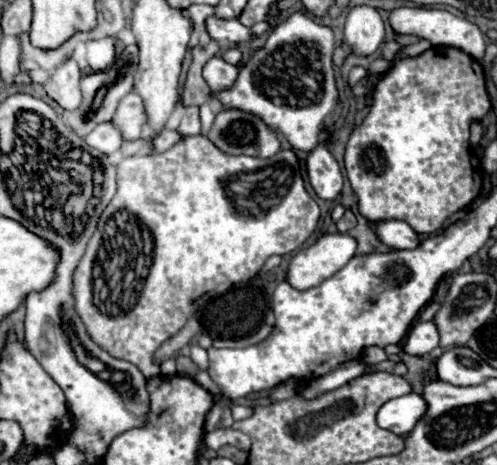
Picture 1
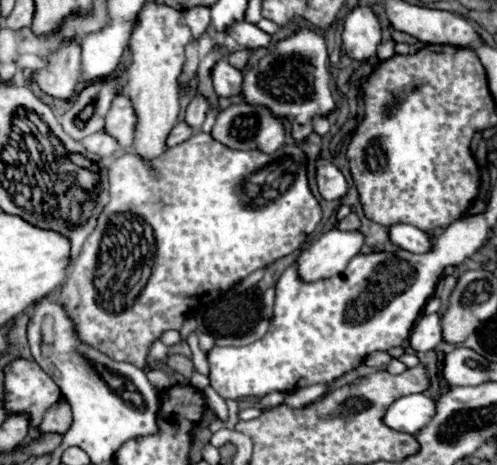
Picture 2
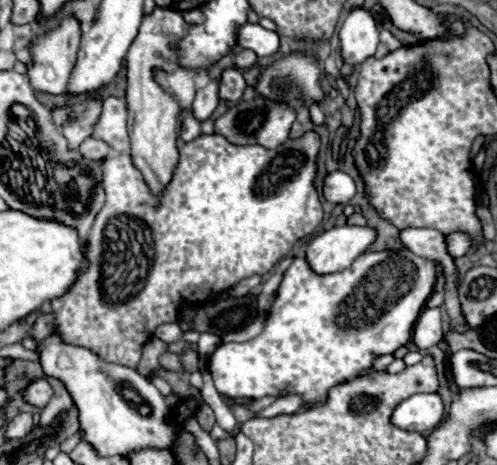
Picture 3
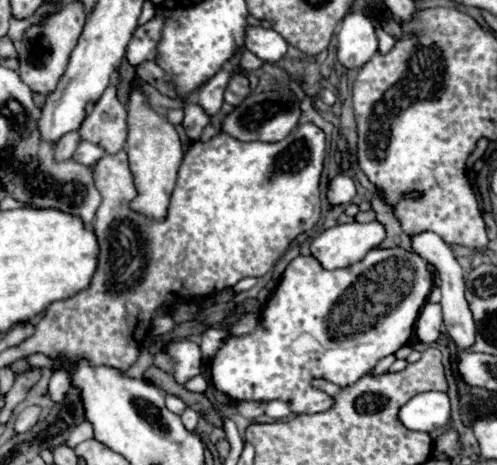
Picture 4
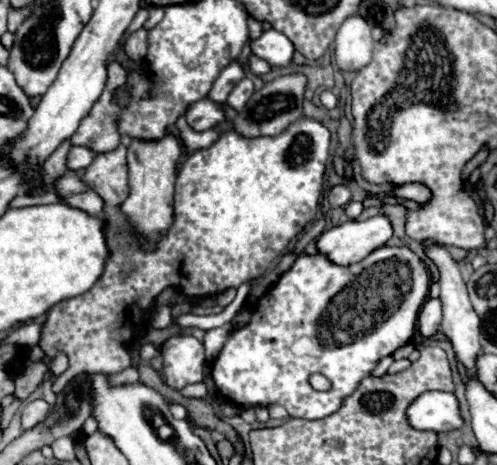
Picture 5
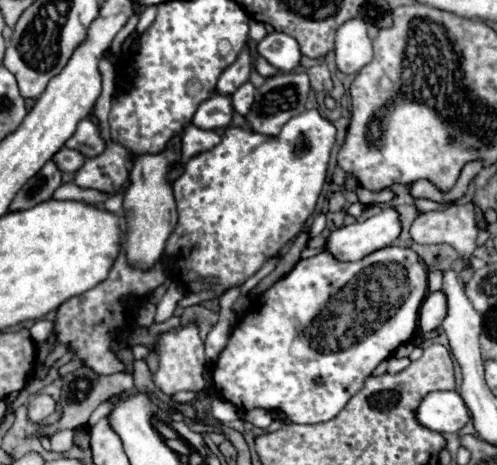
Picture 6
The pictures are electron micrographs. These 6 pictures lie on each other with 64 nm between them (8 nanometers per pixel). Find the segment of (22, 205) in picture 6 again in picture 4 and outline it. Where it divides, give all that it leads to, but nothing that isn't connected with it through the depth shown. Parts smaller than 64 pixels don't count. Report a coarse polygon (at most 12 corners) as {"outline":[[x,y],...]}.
{"outline":[[80,130],[64,134],[56,148],[56,160],[66,160],[80,144]]}

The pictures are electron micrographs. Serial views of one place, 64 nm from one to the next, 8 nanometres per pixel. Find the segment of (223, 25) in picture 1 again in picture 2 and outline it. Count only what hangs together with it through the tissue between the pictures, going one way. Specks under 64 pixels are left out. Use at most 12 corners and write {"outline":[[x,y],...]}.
{"outline":[[234,22],[226,28],[244,48],[270,44],[270,34],[248,22]]}

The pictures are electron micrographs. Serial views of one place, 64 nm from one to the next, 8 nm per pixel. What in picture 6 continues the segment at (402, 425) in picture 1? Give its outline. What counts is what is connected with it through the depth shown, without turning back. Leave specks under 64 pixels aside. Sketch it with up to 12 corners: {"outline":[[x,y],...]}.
{"outline":[[430,392],[416,408],[420,426],[458,432],[470,420],[456,392]]}

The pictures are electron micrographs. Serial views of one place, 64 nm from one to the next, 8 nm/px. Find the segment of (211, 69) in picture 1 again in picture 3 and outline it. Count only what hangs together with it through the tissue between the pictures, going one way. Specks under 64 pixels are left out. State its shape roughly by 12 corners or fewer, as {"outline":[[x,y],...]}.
{"outline":[[236,68],[220,74],[220,100],[238,102],[246,82]]}

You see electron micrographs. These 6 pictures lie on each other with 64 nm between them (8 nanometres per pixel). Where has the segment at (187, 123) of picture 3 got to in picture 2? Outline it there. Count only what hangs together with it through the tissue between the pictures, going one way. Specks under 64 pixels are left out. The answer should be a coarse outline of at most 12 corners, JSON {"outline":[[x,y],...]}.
{"outline":[[180,118],[166,138],[166,146],[188,140],[194,134]]}

